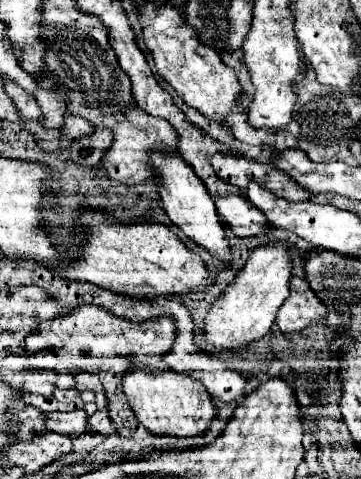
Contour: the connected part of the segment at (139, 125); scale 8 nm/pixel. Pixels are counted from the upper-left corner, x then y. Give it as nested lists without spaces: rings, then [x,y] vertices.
[[[130,109],[126,113],[110,115],[110,121],[112,121],[110,127],[114,131],[114,141],[112,141],[112,149],[104,155],[102,165],[104,165],[106,173],[110,175],[110,179],[114,179],[114,181],[122,181],[128,187],[140,185],[146,179],[154,177],[152,167],[150,167],[150,157],[148,157],[150,151],[178,153],[178,133],[166,119],[150,117],[142,109]]]

